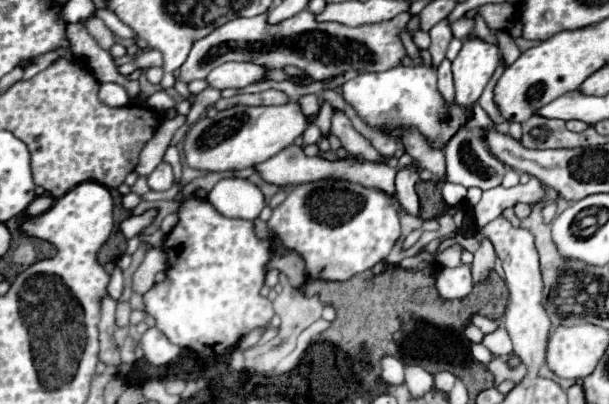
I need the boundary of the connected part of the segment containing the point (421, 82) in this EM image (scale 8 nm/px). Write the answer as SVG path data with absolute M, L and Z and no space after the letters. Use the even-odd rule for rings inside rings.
M394 66L382 74L358 74L356 78L344 82L344 100L358 112L364 122L376 130L380 126L416 126L436 148L442 148L460 126L466 124L470 110L460 106L448 106L436 88L436 68L418 66Z

